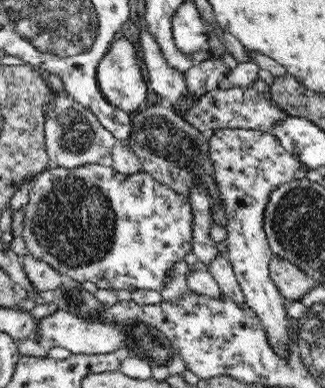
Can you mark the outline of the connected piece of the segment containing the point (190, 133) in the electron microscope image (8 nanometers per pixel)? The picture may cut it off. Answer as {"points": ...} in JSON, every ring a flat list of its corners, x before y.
{"points":[[170,105,167,108,152,106,142,112,136,110,135,114,130,114,130,123,132,123,132,134,124,143,138,155,142,161,143,170,172,191,187,197,191,194,190,186,194,182,203,182,203,186,207,186,210,196,216,203,212,210,214,225,226,228,227,216,223,208,221,191,214,179,210,147,202,133,194,130,182,116,176,115,176,111]]}

